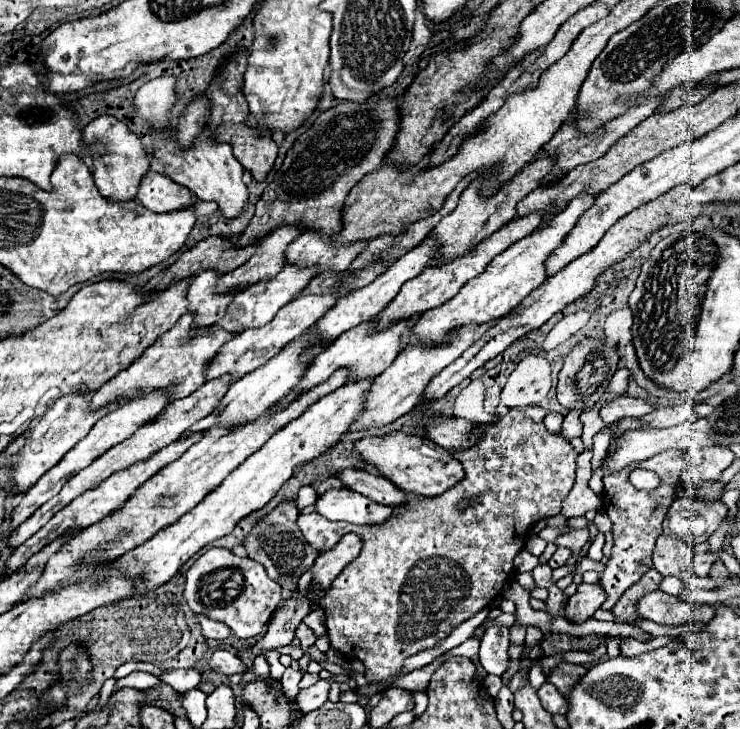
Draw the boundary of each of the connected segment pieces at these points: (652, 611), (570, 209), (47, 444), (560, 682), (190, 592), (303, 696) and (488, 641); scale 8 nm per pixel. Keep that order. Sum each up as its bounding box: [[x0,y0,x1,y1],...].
[[637,591,715,625],[411,191,595,339],[7,391,121,491],[547,661,585,695],[185,549,281,639],[297,679,333,713],[479,627,509,675]]

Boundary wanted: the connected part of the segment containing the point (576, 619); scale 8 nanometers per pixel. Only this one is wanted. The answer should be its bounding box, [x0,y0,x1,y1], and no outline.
[565,583,605,623]

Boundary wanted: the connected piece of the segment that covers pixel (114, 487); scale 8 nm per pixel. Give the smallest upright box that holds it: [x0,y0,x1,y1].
[7,431,203,575]

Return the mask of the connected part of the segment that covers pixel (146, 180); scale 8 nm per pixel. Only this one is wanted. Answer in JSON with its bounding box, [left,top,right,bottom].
[137,169,193,213]

